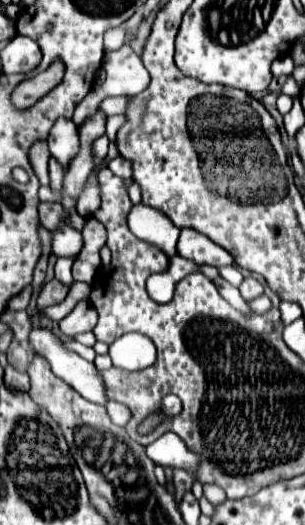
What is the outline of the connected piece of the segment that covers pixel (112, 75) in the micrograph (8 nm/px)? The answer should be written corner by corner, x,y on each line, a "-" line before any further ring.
128,43
118,51
106,53
102,67
106,71
106,81
102,83
102,89
96,89
94,93
90,93
92,99
88,95
78,105
74,113
74,121
82,121
80,115
94,113
102,97
118,97
118,95
132,97
150,83
148,71
144,69
144,65
140,63
140,57
130,49

